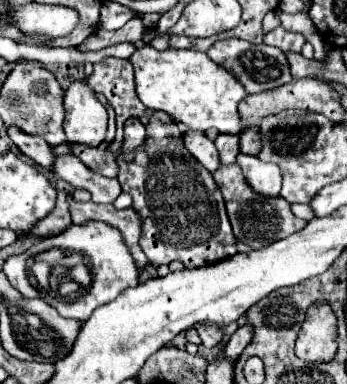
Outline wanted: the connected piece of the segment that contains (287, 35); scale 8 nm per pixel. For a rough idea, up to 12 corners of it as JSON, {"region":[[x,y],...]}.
{"region":[[282,26],[264,36],[264,44],[300,52],[304,36]]}

